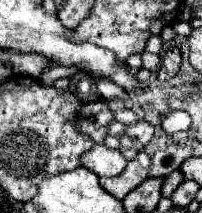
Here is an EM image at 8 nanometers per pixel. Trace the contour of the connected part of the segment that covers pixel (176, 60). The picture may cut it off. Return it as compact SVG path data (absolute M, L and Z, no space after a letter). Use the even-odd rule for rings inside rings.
M171 46L167 52L165 52L165 58L161 62L161 68L157 72L157 78L159 80L169 80L173 78L177 72L179 72L179 66L181 66L181 52L177 46Z

